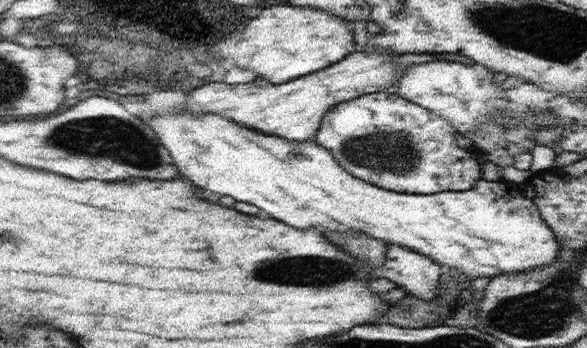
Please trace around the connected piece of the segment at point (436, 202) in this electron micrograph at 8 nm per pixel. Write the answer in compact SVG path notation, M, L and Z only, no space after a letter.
M176 110L176 114L168 112L164 116L152 117L152 120L148 120L148 124L152 126L154 133L160 138L160 142L166 146L166 150L170 152L172 160L176 160L176 168L180 174L184 174L188 180L192 180L196 186L200 188L206 188L206 190L212 190L216 194L222 194L222 196L232 196L236 198L238 202L250 202L258 208L262 208L266 214L270 214L272 218L276 220L282 220L294 228L312 228L312 226L324 226L324 230L340 230L340 232L366 232L368 236L376 238L384 242L385 244L400 244L400 246L406 246L406 248L412 248L414 252L418 254L428 254L428 258L436 260L438 264L444 264L444 266L450 266L450 268L456 268L460 272L464 272L466 276L470 276L470 279L474 280L482 278L482 276L498 276L498 274L504 274L504 272L522 272L522 270L532 270L536 268L538 264L540 266L546 266L546 264L552 264L554 258L558 258L558 239L551 228L548 228L548 223L540 218L541 214L538 214L539 210L535 206L532 199L526 198L522 192L524 188L514 182L498 180L488 181L480 179L474 188L470 190L464 190L463 192L443 191L435 194L407 194L407 193L396 193L393 190L386 190L378 186L374 186L369 182L360 180L352 173L348 173L342 166L336 162L330 151L324 149L324 147L318 145L316 142L307 141L288 141L282 136L272 136L266 133L260 133L256 129L248 129L243 124L238 124L229 118L224 118L221 114L214 112L207 112L206 114L193 114L189 110Z

